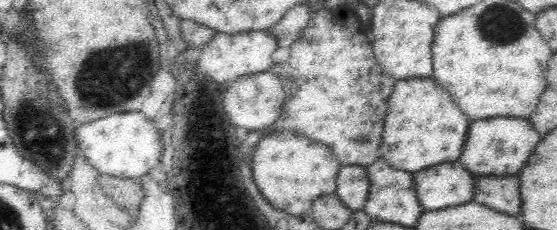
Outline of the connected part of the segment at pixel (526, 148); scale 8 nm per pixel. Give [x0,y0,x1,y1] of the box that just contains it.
[460,118,540,176]

